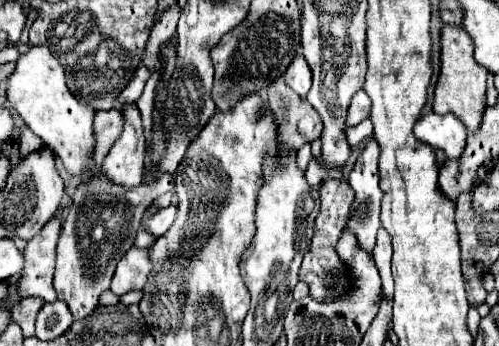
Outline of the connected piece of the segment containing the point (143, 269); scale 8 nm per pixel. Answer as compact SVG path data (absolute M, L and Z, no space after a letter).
M131 247L131 251L127 251L117 263L111 291L117 297L121 297L133 289L143 289L151 271L153 271L153 263L149 261L149 251Z

